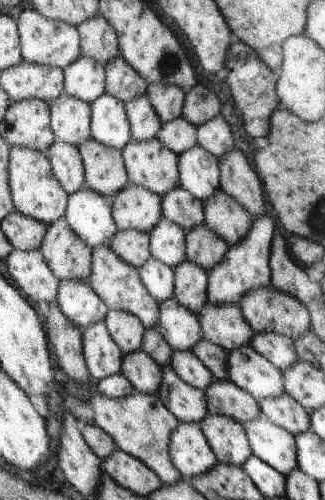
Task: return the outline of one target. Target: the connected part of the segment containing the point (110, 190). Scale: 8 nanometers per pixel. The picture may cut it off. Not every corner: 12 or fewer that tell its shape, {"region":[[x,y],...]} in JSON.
{"region":[[78,146],[86,185],[113,198],[127,183],[120,150]]}

